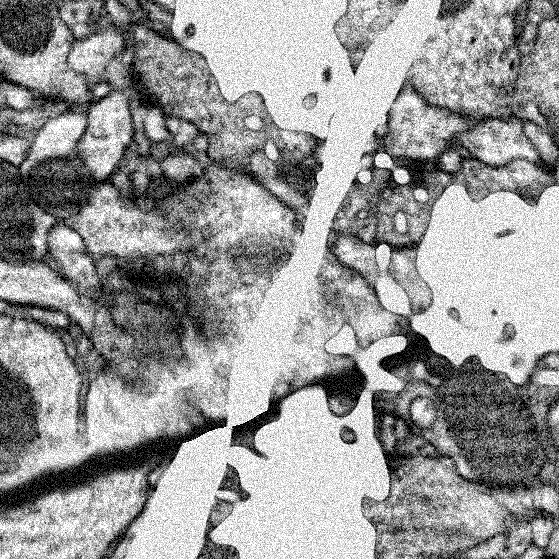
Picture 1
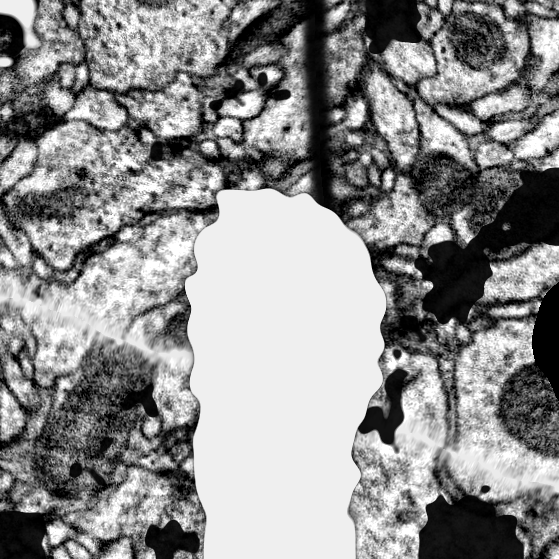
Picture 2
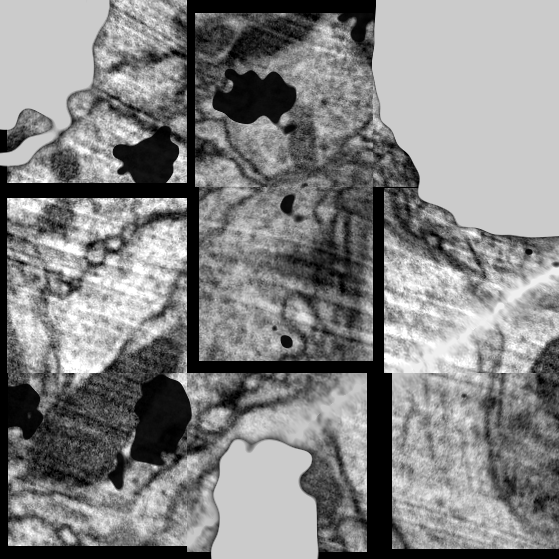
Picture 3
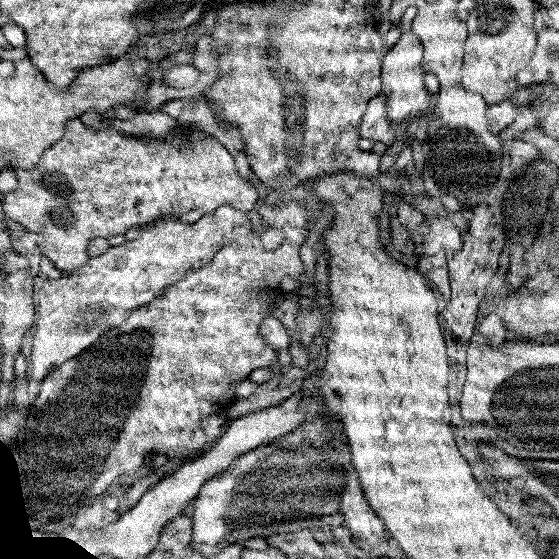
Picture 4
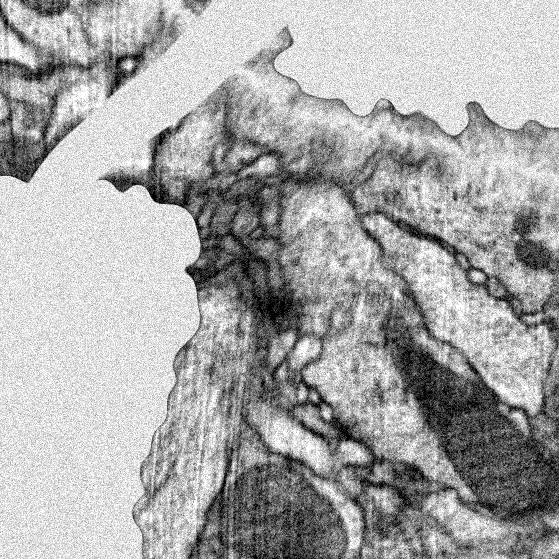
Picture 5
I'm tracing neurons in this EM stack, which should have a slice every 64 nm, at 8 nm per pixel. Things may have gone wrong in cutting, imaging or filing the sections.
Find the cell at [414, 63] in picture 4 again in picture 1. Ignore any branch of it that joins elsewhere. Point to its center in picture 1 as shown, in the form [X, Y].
[110, 128]

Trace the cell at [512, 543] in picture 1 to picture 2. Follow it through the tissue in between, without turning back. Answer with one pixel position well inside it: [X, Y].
[80, 555]

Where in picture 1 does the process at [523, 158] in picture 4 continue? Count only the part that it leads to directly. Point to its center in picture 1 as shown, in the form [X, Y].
[12, 149]

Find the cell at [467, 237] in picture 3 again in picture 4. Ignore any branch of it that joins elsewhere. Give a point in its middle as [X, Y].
[440, 235]

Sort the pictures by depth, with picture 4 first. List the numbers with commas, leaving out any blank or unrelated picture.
4, 3, 5, 2, 1

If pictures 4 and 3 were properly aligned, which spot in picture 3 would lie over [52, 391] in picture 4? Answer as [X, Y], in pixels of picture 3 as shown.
[80, 381]

